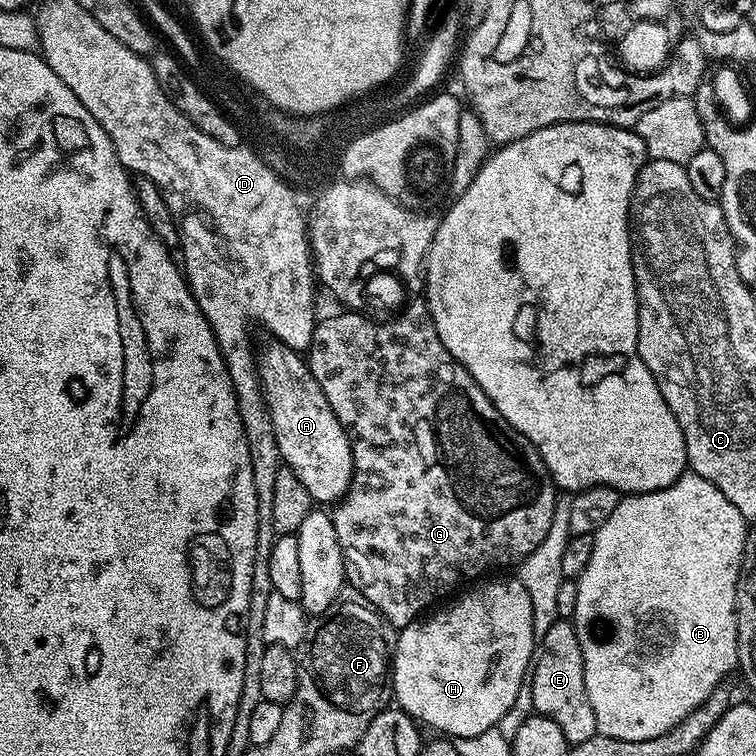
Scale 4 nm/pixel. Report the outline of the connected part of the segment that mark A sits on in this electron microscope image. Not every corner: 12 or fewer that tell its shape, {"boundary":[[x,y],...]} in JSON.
{"boundary":[[295,348],[258,371],[281,461],[313,502],[352,481],[352,444]]}

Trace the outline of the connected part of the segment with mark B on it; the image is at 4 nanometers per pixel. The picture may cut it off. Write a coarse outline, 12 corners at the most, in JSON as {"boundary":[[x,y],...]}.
{"boundary":[[691,470],[592,536],[597,733],[658,738],[737,667],[749,531]]}

